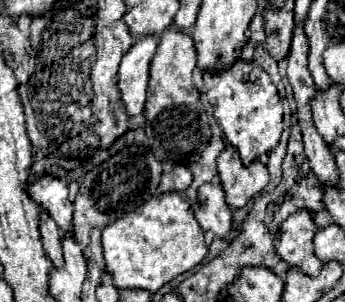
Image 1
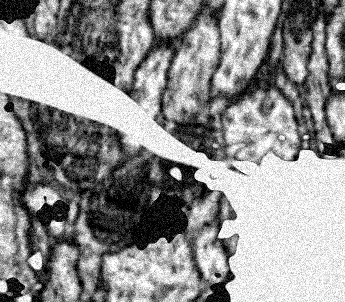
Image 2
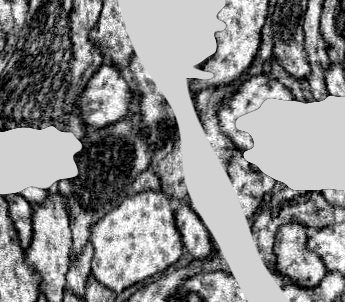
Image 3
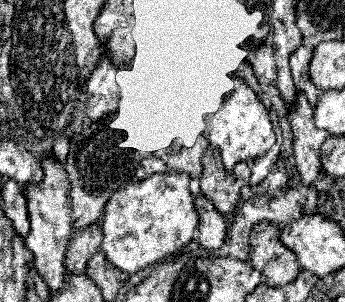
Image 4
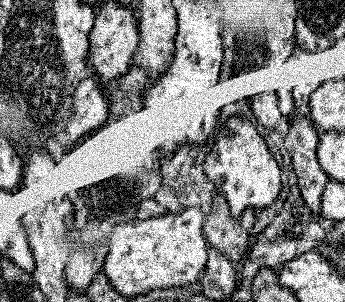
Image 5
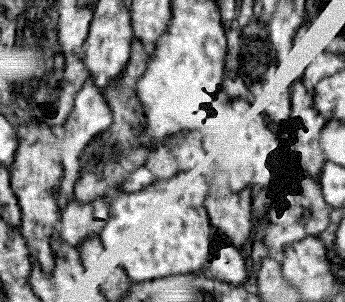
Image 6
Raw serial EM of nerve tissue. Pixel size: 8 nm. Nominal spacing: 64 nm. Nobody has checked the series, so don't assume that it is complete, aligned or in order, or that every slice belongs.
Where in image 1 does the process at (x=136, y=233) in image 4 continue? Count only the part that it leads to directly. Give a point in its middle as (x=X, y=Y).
(x=161, y=239)

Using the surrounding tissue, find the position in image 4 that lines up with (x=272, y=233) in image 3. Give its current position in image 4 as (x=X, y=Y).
(x=252, y=225)

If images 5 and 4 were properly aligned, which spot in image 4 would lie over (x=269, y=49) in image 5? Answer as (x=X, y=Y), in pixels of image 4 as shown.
(x=273, y=35)

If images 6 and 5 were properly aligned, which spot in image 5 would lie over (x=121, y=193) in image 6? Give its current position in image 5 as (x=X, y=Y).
(x=125, y=223)

